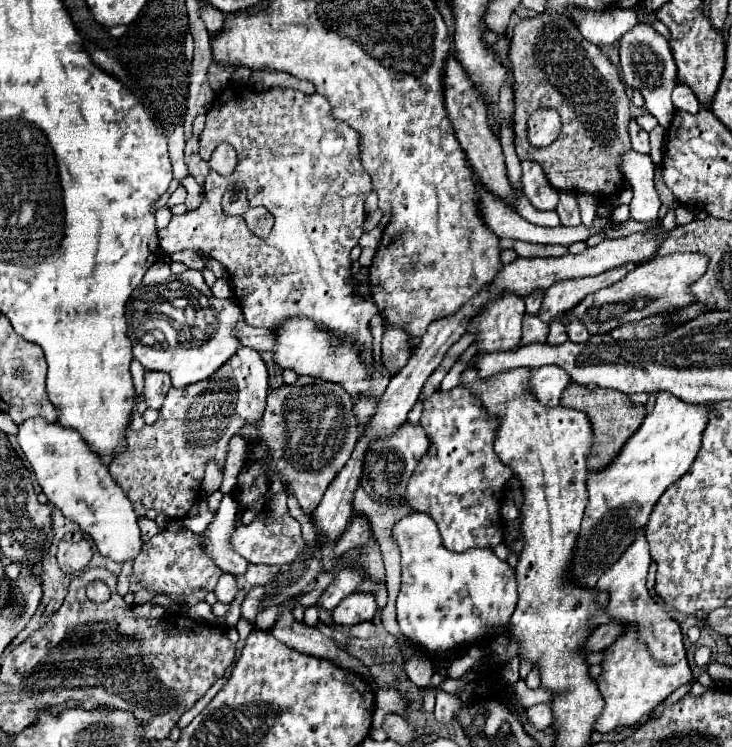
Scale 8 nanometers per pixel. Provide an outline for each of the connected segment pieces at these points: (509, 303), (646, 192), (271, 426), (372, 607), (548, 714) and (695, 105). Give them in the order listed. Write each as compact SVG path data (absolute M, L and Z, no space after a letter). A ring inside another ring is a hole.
M514 294L490 302L476 318L470 320L468 332L476 332L478 352L498 352L520 348L524 318L524 300Z
M628 150L622 154L618 168L632 182L633 198L629 204L630 216L638 222L648 222L658 216L660 198L654 188L654 166L650 156Z
M300 376L292 386L270 390L268 404L254 440L264 440L270 446L270 464L278 478L286 480L292 494L298 498L304 512L316 510L322 494L332 478L342 470L358 442L358 422L352 412L352 398L330 382L318 382Z
M348 594L334 610L332 622L340 626L354 626L364 620L372 620L376 614L376 600L372 594Z
M538 704L538 706L530 706L526 710L528 718L532 720L532 724L538 730L546 730L548 726L554 724L554 716L552 716L552 706L550 704Z
M678 84L672 92L672 102L678 110L686 110L690 114L698 114L700 110L700 102L698 98L694 96L694 92L686 86L686 84Z

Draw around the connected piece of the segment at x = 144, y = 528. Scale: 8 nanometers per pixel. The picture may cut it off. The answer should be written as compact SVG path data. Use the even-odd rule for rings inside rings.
M140 516L140 518L138 518L138 526L140 526L142 542L148 542L154 534L158 534L158 532L160 532L158 524L156 524L154 520L150 520L150 518L144 518L144 516Z

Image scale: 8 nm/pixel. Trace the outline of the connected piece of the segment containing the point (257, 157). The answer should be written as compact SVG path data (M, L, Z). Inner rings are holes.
M230 84L226 86L218 96L216 100L212 102L208 114L206 114L206 128L202 130L200 134L200 156L204 160L210 160L214 148L220 144L220 142L230 142L234 146L234 150L238 152L238 166L236 170L230 174L230 176L220 176L218 172L210 170L210 174L206 176L206 182L204 182L204 200L202 204L188 212L188 214L182 214L182 216L172 216L170 224L162 230L158 230L158 238L160 238L160 248L168 254L174 254L174 252L182 252L182 250L194 250L194 252L200 252L200 254L206 254L210 258L216 258L220 264L224 264L224 268L228 270L228 274L232 276L232 284L234 284L234 296L242 308L242 314L246 316L246 320L252 324L252 326L262 326L262 328L270 328L270 326L276 326L278 322L286 320L286 318L292 318L292 316L308 316L312 318L314 322L318 322L320 326L324 328L330 328L334 334L338 336L346 336L346 338L354 338L360 346L362 346L362 354L366 360L372 360L372 334L370 334L370 318L378 312L378 308L374 306L374 302L368 298L360 298L358 296L358 286L356 286L356 278L352 274L352 262L350 262L350 250L358 244L360 236L362 236L362 224L366 220L366 214L364 214L364 200L368 196L368 192L372 190L372 182L370 182L370 174L364 170L362 162L360 162L360 136L356 130L352 130L346 122L340 122L336 120L332 114L330 114L330 104L324 96L320 94L302 94L294 88L280 88L280 86L272 86L272 88L266 88L266 90L260 90L260 92L254 92L250 90L250 84ZM232 182L244 182L244 186L248 188L248 202L250 206L264 206L272 216L274 216L274 228L270 232L268 238L258 238L254 236L244 218L240 216L228 216L224 214L222 210L222 196L228 188L228 184Z

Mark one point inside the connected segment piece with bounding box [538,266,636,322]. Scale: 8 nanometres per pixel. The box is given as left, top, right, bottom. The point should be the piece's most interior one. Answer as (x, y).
(560, 298)

